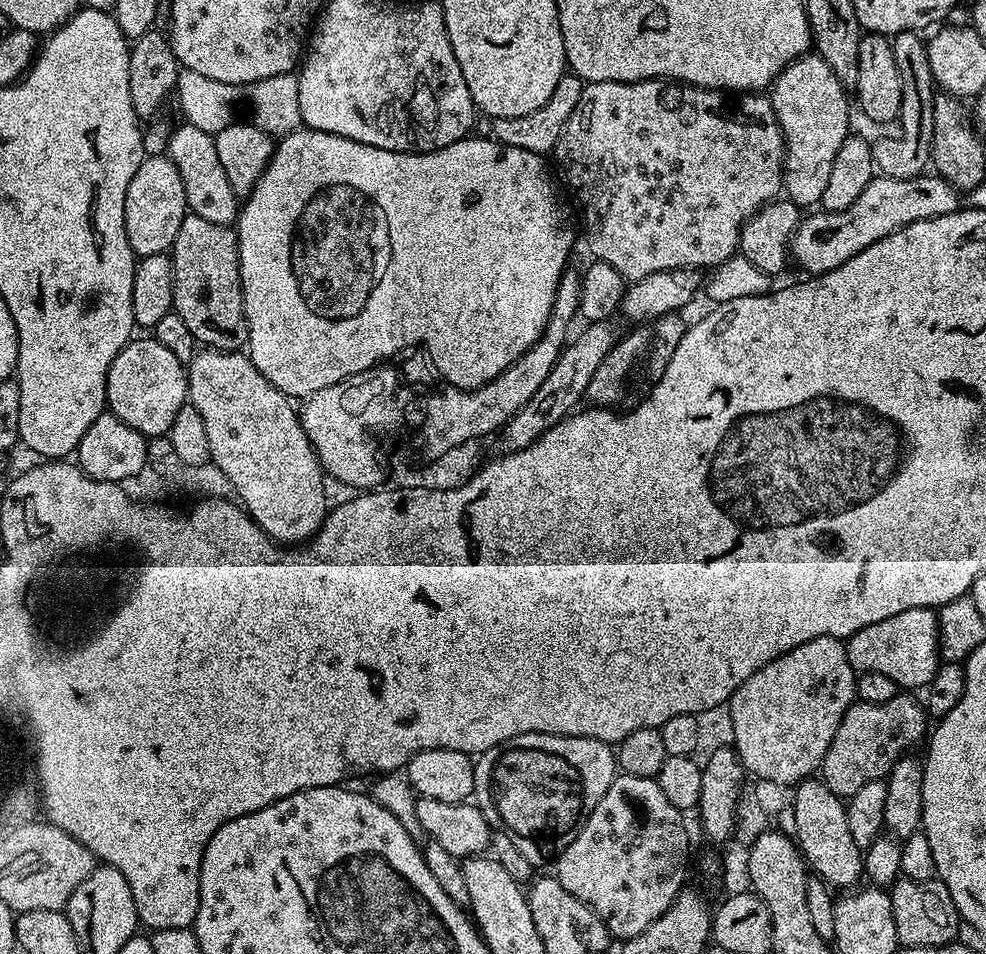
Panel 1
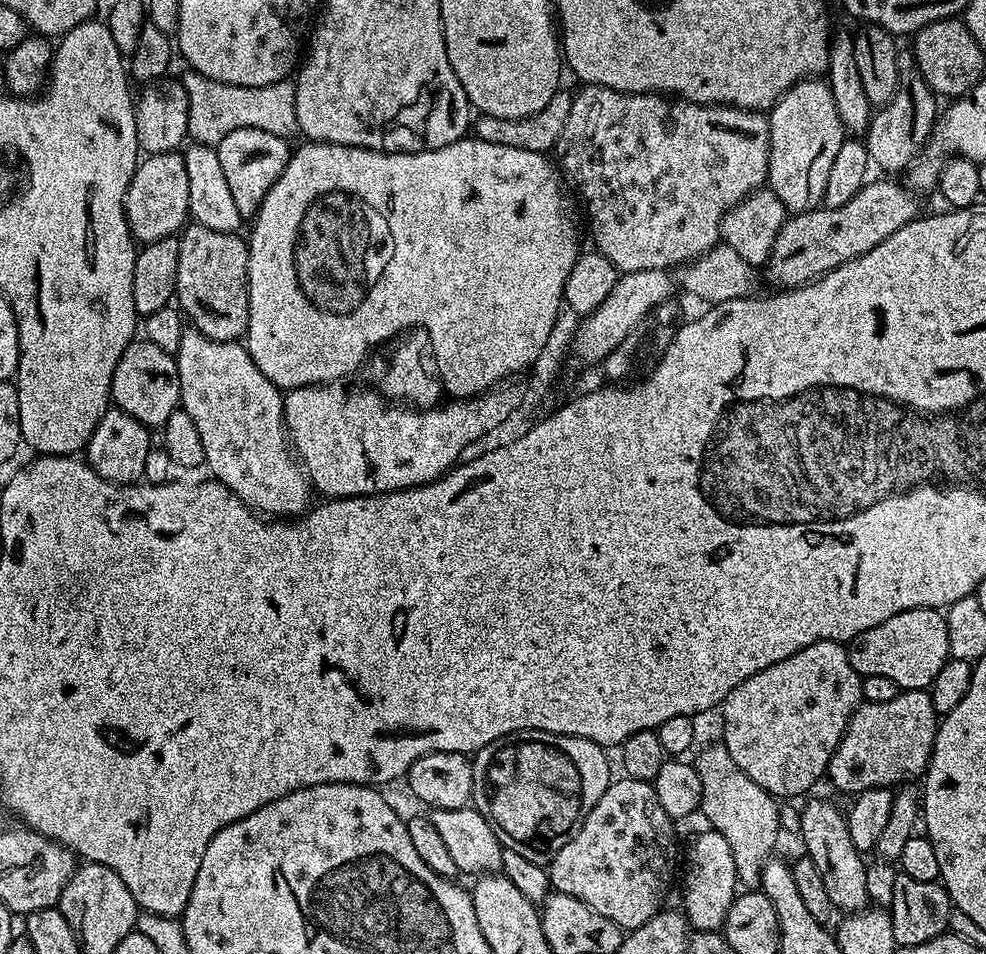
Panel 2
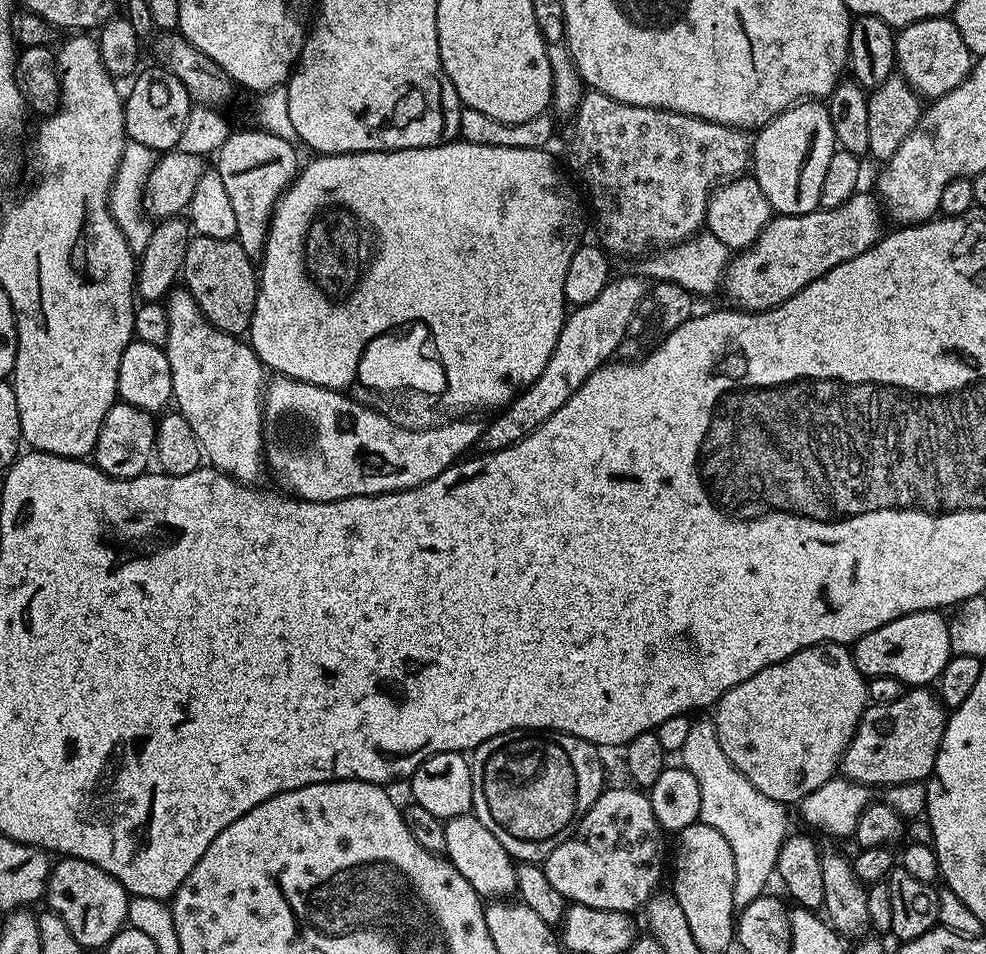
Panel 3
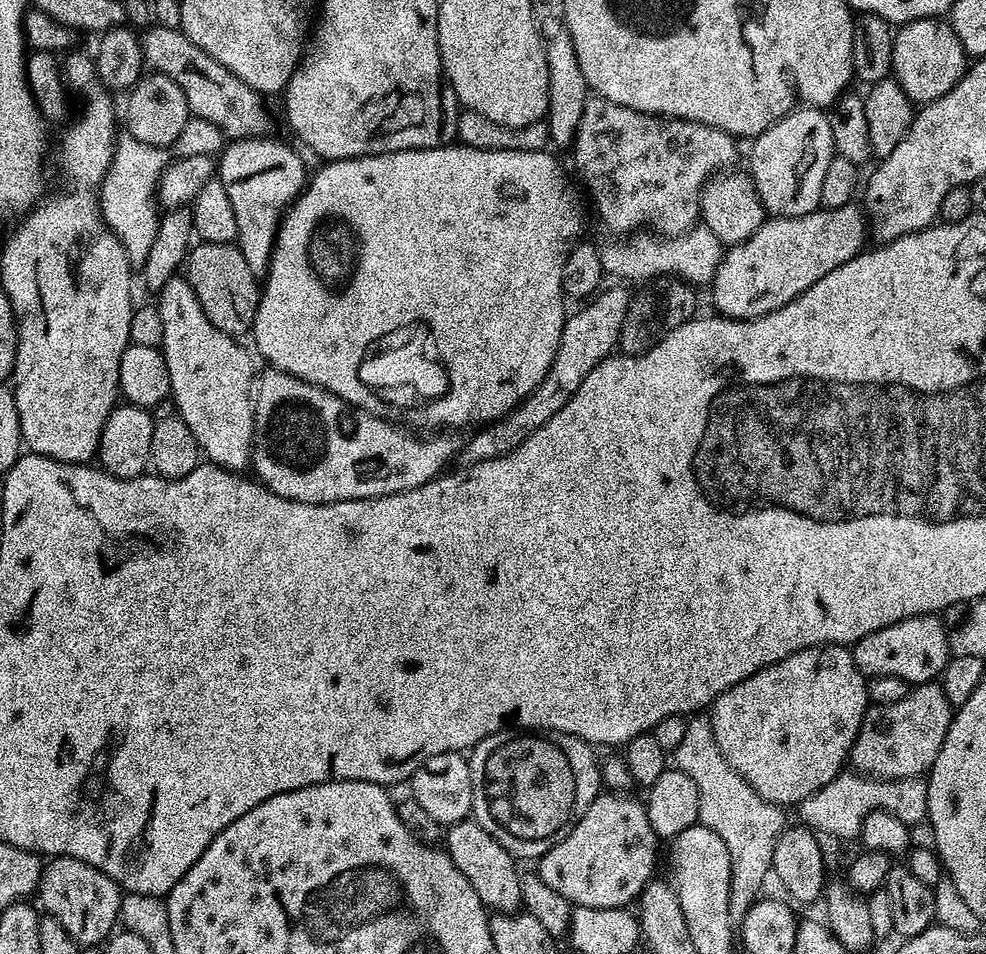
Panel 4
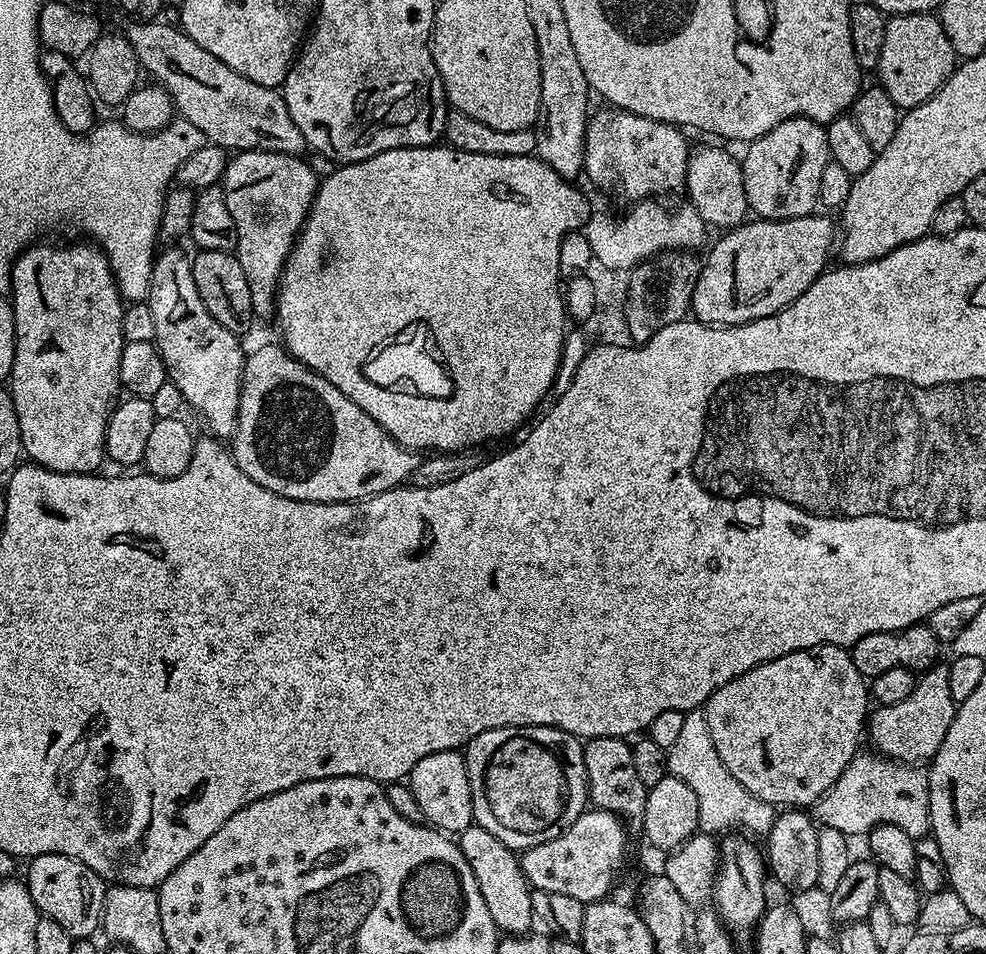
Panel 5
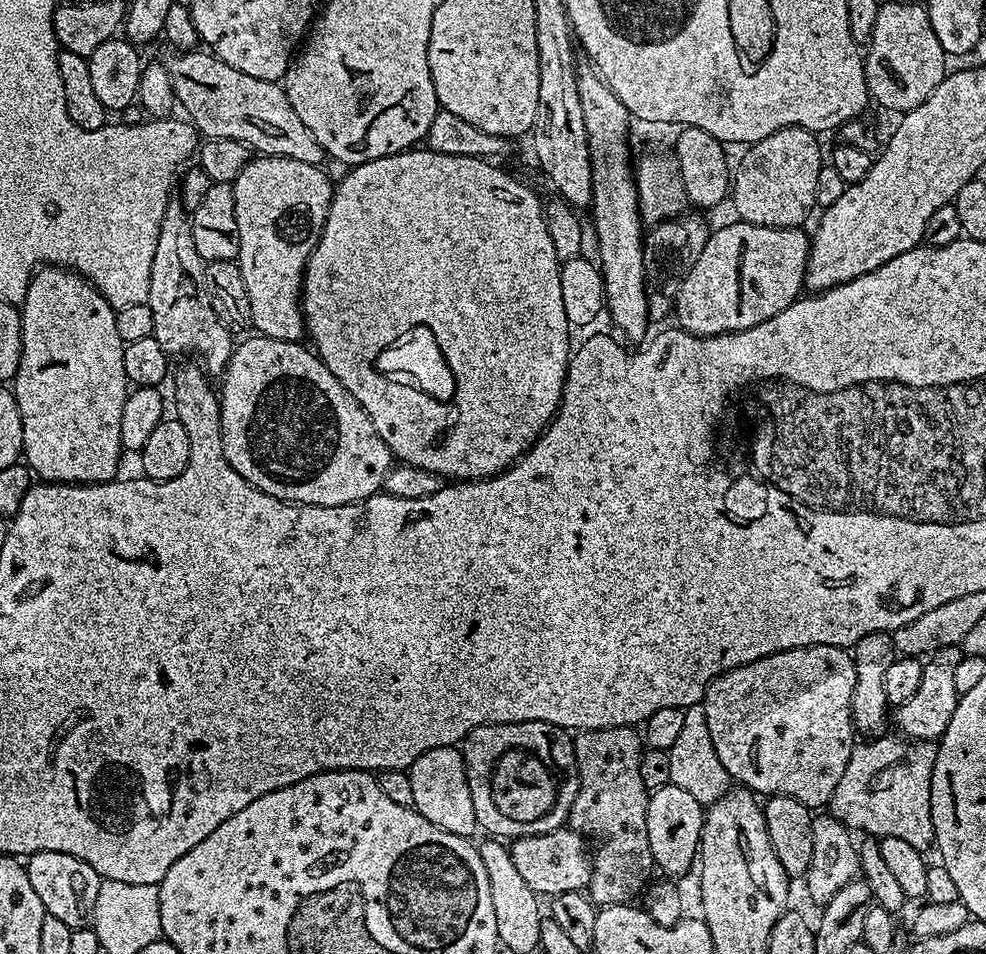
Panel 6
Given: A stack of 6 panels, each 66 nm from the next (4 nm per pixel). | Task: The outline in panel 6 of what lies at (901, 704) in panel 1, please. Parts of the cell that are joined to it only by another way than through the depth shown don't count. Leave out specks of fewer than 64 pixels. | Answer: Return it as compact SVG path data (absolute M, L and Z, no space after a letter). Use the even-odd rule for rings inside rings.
M961 645L942 646L938 650L928 653L922 670L922 683L914 698L906 702L901 708L895 709L894 724L897 724L899 735L909 740L939 741L940 736L950 726L950 718L954 718L954 710L958 706L962 693L954 686L954 677L958 662L965 656Z

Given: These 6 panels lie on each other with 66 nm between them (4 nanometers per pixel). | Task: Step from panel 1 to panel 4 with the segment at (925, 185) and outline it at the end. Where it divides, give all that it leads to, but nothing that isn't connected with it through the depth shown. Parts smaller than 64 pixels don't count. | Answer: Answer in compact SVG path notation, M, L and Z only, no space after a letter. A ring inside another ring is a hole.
M855 203L841 208L817 208L810 214L801 216L778 216L765 219L764 225L743 244L733 244L720 259L718 270L710 285L712 304L721 316L729 316L731 320L752 320L755 316L765 316L782 306L786 306L798 294L802 294L818 278L826 278L830 270L842 266L842 262L850 262L865 247L866 212Z

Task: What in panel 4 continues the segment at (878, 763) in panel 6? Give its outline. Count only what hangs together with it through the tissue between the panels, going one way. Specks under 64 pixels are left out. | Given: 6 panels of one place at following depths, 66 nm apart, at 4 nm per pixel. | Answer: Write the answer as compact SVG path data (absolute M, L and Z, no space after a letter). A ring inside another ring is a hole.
M844 770L841 771L839 776L835 776L833 780L826 782L826 786L822 786L822 790L810 794L810 798L806 798L798 805L798 812L800 812L799 823L803 827L811 828L817 834L834 836L841 842L855 841L859 837L861 826L864 825L866 814L878 810L886 810L890 814L894 814L894 818L898 818L903 824L909 826L915 826L919 820L923 821L928 814L927 779L915 776L914 778L902 778L901 780L874 780L859 775L852 770Z

